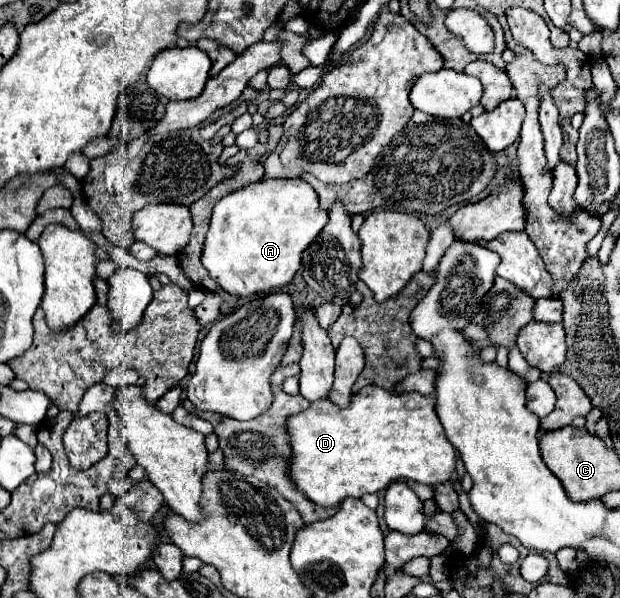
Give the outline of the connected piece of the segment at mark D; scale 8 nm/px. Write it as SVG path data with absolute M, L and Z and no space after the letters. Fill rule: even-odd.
M366 386L352 396L350 406L344 410L340 410L330 400L318 400L316 404L310 404L310 408L306 408L304 412L288 416L286 432L292 448L288 464L290 480L296 490L300 490L310 502L324 508L338 506L344 496L360 498L364 494L376 494L398 478L436 486L440 482L448 482L452 472L456 470L456 450L444 436L442 424L434 412L434 400L418 392L394 396L384 388Z

